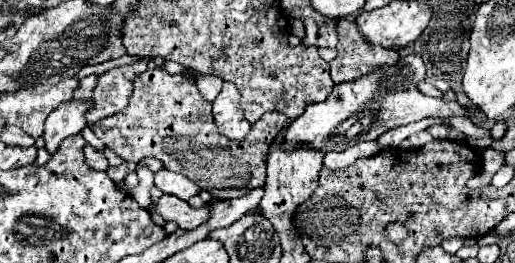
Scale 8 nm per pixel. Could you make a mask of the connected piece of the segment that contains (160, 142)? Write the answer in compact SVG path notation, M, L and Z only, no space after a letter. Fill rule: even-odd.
M156 66L148 68L134 80L130 102L122 112L88 124L88 128L120 158L132 162L140 162L142 158L158 158L164 162L164 168L182 172L202 190L208 190L220 200L228 200L264 186L264 156L270 146L268 142L274 142L280 130L284 130L288 124L290 118L286 114L266 112L252 125L249 134L241 142L228 140L218 132L212 116L212 102L202 98L196 82L182 74L168 74L164 68Z

